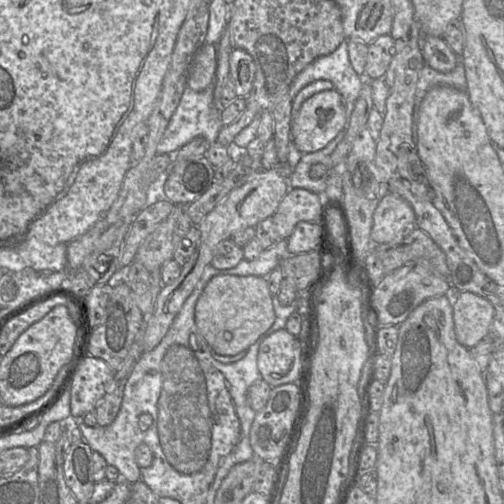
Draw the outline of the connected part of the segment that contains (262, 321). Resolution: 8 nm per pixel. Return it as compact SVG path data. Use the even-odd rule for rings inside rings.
M214 276L197 300L194 319L199 333L216 354L234 356L247 350L276 319L266 277Z

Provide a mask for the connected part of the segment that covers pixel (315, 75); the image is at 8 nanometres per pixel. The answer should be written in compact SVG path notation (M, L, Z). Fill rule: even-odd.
M348 40L329 55L321 56L308 64L292 81L288 94L292 97L308 84L318 80L330 81L346 106L347 119L361 94L362 87L371 79L366 74L358 75L348 55Z

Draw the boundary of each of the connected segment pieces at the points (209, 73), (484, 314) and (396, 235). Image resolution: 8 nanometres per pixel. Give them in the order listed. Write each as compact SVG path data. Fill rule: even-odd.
M204 44L193 58L187 87L196 92L203 91L215 80L216 69L217 46Z
M466 291L459 292L452 304L456 339L470 349L488 336L494 307L485 298Z
M397 194L381 198L374 214L371 238L376 244L397 243L417 228L411 205Z

